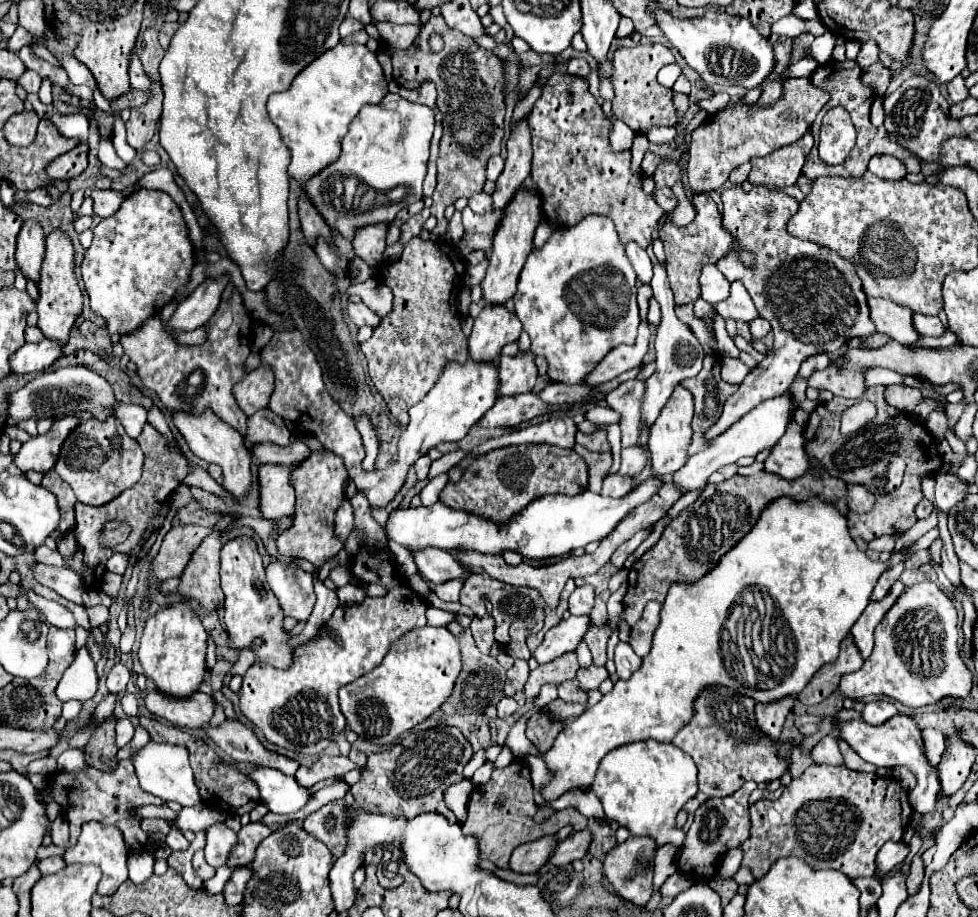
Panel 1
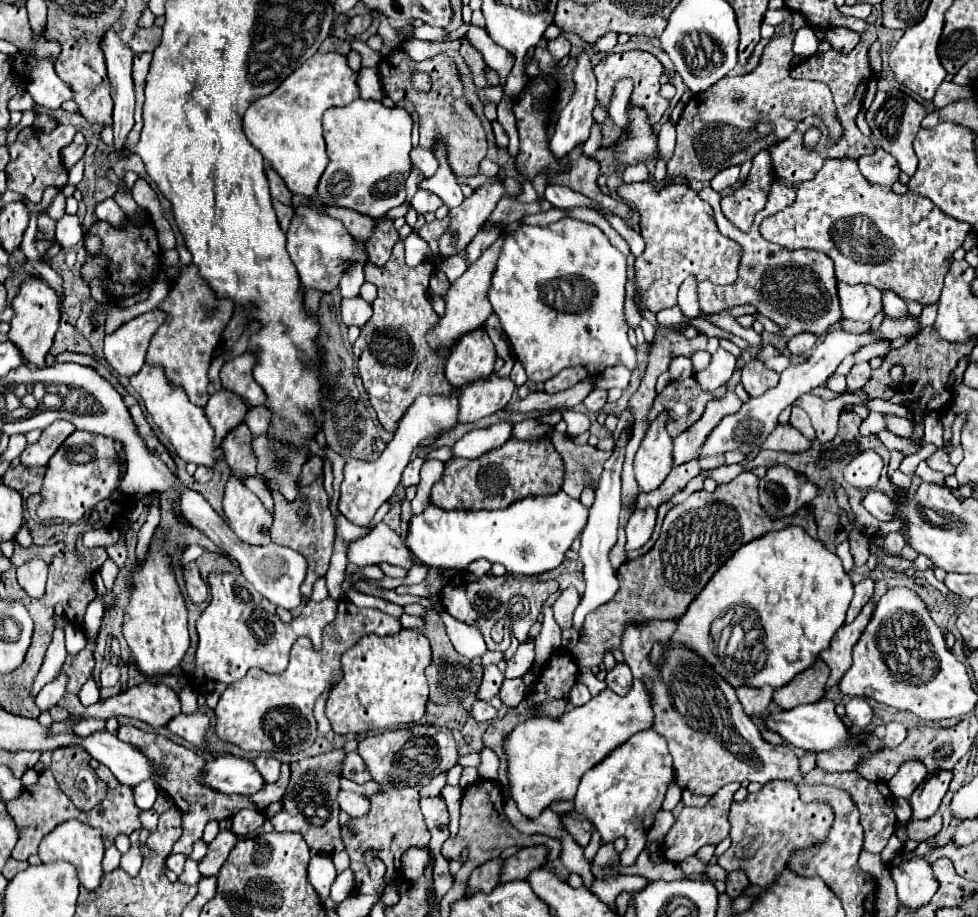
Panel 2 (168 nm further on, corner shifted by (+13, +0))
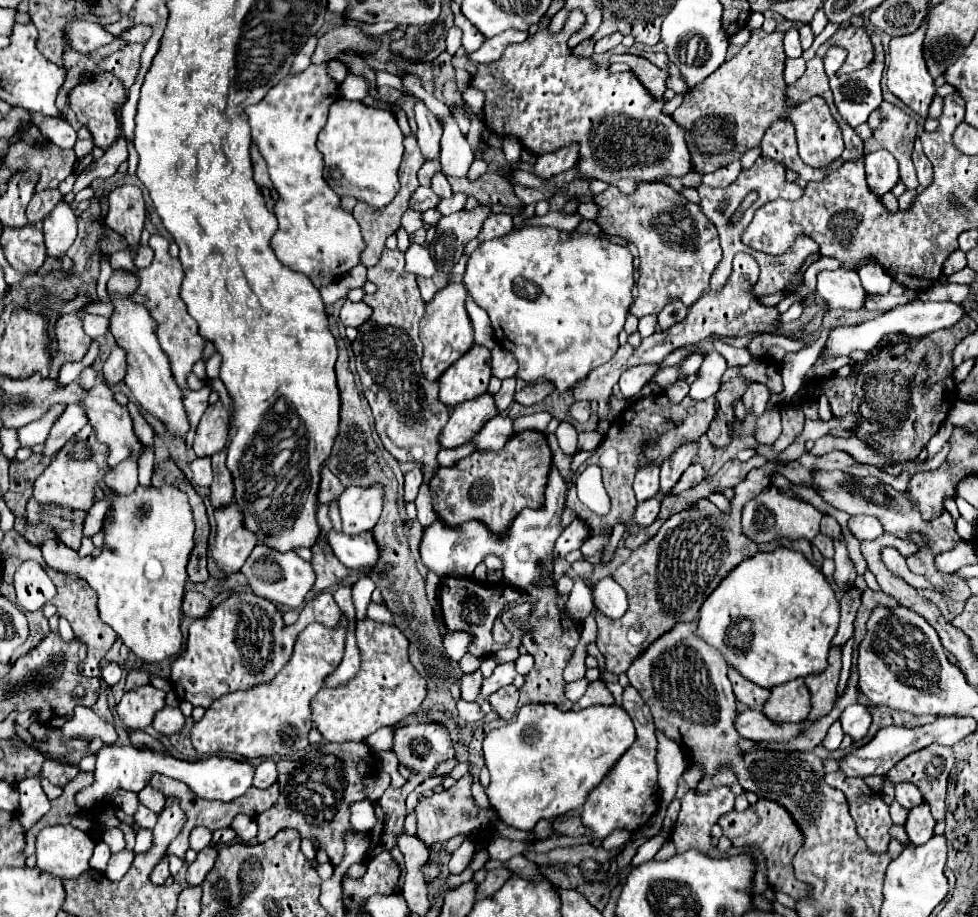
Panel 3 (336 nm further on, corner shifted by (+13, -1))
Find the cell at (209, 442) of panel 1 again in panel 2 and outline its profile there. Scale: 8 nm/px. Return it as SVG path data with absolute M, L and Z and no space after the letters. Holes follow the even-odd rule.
M144 365L140 373L130 377L130 385L140 393L144 399L144 405L148 413L152 415L154 423L160 427L160 431L166 435L166 439L172 443L176 455L184 459L186 463L214 467L218 461L220 447L214 445L214 429L210 429L210 421L206 421L206 413L202 407L196 407L186 397L186 391L182 387L174 387L162 369Z

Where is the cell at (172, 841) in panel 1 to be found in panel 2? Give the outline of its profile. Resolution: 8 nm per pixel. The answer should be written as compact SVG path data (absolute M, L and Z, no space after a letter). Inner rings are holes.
M154 809L142 811L140 813L140 821L142 821L142 827L148 829L150 833L154 833L154 829L158 829L158 813Z

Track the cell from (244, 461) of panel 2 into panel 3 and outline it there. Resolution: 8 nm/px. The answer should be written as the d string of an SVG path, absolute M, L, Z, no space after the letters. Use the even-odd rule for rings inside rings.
M226 450L212 456L212 470L214 470L214 482L210 484L210 502L214 508L222 508L232 504L234 488L232 488L232 476L226 470Z

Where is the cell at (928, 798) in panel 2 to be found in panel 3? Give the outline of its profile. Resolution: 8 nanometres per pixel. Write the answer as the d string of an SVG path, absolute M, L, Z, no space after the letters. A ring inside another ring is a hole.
M920 804L918 808L912 808L908 814L908 820L904 824L908 842L912 846L922 846L934 836L934 824L936 820L930 814L930 808L926 804Z

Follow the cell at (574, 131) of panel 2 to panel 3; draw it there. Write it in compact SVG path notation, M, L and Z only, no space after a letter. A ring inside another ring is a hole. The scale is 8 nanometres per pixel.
M574 144L560 148L552 154L538 156L538 160L534 164L534 174L542 180L550 180L552 176L558 176L558 174L570 170L576 164L576 158L578 158L578 146L574 146Z

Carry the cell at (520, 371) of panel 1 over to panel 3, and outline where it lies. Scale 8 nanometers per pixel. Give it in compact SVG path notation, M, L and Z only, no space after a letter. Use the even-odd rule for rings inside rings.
M482 394L472 402L464 402L450 412L450 420L444 426L440 434L440 448L458 448L462 444L468 444L480 428L494 418L496 406L494 406L494 396Z

